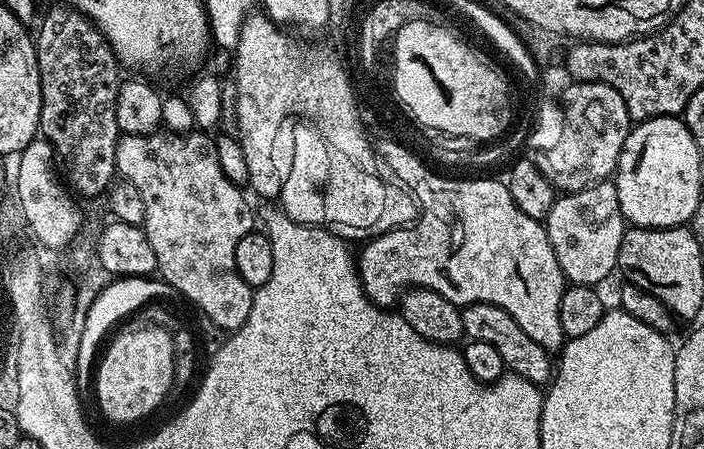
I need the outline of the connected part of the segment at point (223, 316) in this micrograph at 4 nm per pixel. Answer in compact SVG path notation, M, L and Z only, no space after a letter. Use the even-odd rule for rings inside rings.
M155 130L140 134L124 134L116 146L116 172L138 190L144 207L142 225L150 250L154 250L156 272L163 281L174 286L181 297L197 304L220 328L241 328L250 318L254 289L238 274L234 266L234 249L241 238L253 231L252 208L248 200L232 185L220 165L220 152L204 130L196 132L162 132Z

